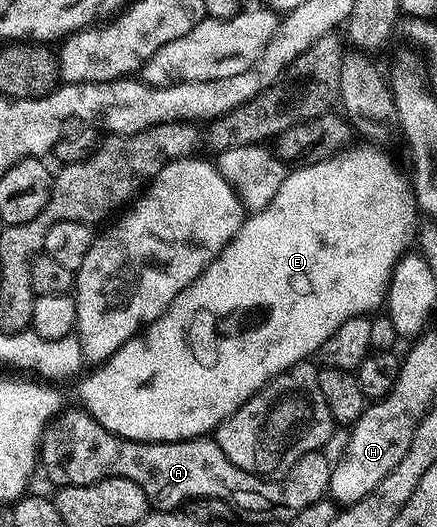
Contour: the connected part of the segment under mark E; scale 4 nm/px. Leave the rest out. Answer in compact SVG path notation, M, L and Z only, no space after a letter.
M349 148L349 149L347 149L347 150L345 150L345 151L344 151L344 152L343 152L343 153L342 153L342 154L335 154L335 155L334 155L334 156L333 156L333 157L332 157L332 158L330 158L330 159L329 159L329 160L325 160L325 161L324 161L324 162L318 162L318 163L317 163L317 164L309 164L309 165L308 165L308 166L300 166L300 167L298 167L298 168L295 168L295 169L292 169L292 170L291 170L291 171L290 171L290 173L288 173L288 176L287 176L287 179L286 179L286 180L284 180L284 181L283 181L283 183L282 183L282 184L281 184L281 188L279 188L279 189L278 189L278 190L277 190L277 196L273 196L273 200L272 200L272 201L271 201L271 203L269 203L269 204L268 204L268 206L266 206L266 208L265 208L265 209L263 209L263 210L257 210L257 211L254 211L254 213L252 213L252 214L251 214L251 215L250 215L250 217L248 217L248 218L247 218L247 219L246 219L246 221L244 221L244 223L243 223L243 227L241 227L241 228L240 228L240 230L238 230L238 231L237 231L237 233L235 233L235 238L234 238L234 240L233 240L233 241L231 241L231 243L230 243L230 244L229 244L229 245L227 245L227 247L226 247L226 248L224 248L224 250L223 250L223 251L222 251L222 252L221 252L221 253L219 253L219 256L218 256L218 258L215 258L215 259L213 259L213 260L212 260L212 262L210 262L210 263L209 263L209 265L207 265L207 266L206 266L206 268L204 268L204 270L203 270L203 271L202 271L202 272L201 272L201 276L197 276L197 280L193 280L193 284L189 284L189 288L185 288L185 289L184 289L184 290L182 290L182 291L181 291L181 292L180 292L180 294L178 294L178 295L177 295L177 296L176 296L176 297L175 297L175 299L174 299L174 300L173 300L173 304L169 304L169 308L165 308L165 312L164 312L164 313L163 313L163 314L162 314L162 315L161 315L161 316L157 316L157 320L153 320L153 321L152 321L152 322L151 322L151 323L150 323L150 324L149 324L149 325L147 325L147 328L146 328L146 330L144 330L144 331L142 331L142 332L140 332L140 333L138 333L138 334L136 334L136 335L135 335L135 337L134 337L134 338L131 338L131 339L129 339L129 341L128 341L128 342L126 342L126 343L125 343L125 344L121 344L121 348L117 348L117 352L113 352L113 356L109 356L109 357L108 357L108 358L107 358L107 360L106 360L106 362L104 362L104 363L102 363L102 364L99 364L99 365L96 365L96 366L95 366L95 367L94 367L94 369L92 369L92 370L95 370L95 371L93 371L93 372L92 372L92 374L87 374L87 375L85 375L85 376L84 376L84 378L83 378L83 383L81 383L81 384L80 384L80 386L79 386L79 398L80 398L80 400L81 400L81 401L83 401L83 406L84 406L84 408L83 408L83 410L84 410L84 411L86 411L86 413L87 413L87 414L88 414L88 415L90 415L90 416L91 416L91 417L92 417L92 418L94 418L94 419L95 419L95 421L97 421L97 422L99 422L99 423L100 423L100 425L102 425L102 426L103 426L103 427L105 427L105 428L106 428L106 430L108 430L108 431L109 431L109 432L110 432L110 434L115 434L115 435L116 435L116 436L117 436L117 437L118 437L118 438L128 438L128 440L130 440L130 442L180 442L180 441L181 441L181 440L185 440L185 439L186 439L186 438L202 438L202 437L204 437L204 436L207 436L207 435L210 435L210 434L211 434L211 433L212 433L212 431L214 431L214 429L215 429L215 427L217 427L217 426L220 426L220 425L221 425L221 424L222 424L222 423L223 423L223 422L224 422L224 420L226 420L226 418L228 418L228 416L230 416L230 415L231 415L231 414L232 414L232 413L233 413L233 412L237 412L237 408L241 408L241 404L242 404L242 403L243 403L243 402L248 402L248 401L249 401L249 400L250 400L250 398L252 398L252 396L254 396L254 395L255 395L255 394L256 394L256 392L258 392L258 390L259 390L259 389L261 389L261 388L262 388L262 387L263 387L263 386L266 386L266 385L267 385L267 383L269 383L269 382L272 382L272 381L273 381L273 380L274 380L274 379L275 379L275 377L277 377L277 376L278 376L278 375L279 375L279 374L280 374L280 373L281 373L281 372L285 372L285 371L286 371L286 370L287 370L287 369L289 369L289 368L290 368L290 367L291 367L291 366L296 366L296 365L297 365L297 364L298 364L298 363L299 363L299 362L306 362L306 361L308 361L308 359L310 359L310 358L311 358L311 357L312 357L312 356L315 356L315 355L318 355L318 353L319 353L319 349L320 349L320 348L321 348L321 344L325 344L325 340L329 340L329 336L333 336L333 332L337 332L337 328L338 328L338 327L339 327L339 326L340 326L340 325L341 325L341 324L345 324L345 320L349 320L349 319L350 319L350 318L357 318L357 317L360 317L360 316L367 316L367 315L370 315L370 314L371 314L371 313L372 313L372 312L375 312L375 311L370 311L370 310L375 310L375 309L377 309L377 308L378 308L378 306L379 306L379 309L380 309L380 307L382 307L382 306L383 306L383 305L384 305L384 302L385 302L385 299L386 299L386 297L387 297L387 285L388 285L388 284L389 284L389 283L390 283L390 282L391 282L391 270L392 270L392 268L393 268L393 267L395 267L395 264L396 264L396 262L398 262L398 261L399 261L399 259L400 259L400 257L401 257L401 256L402 256L402 255L404 255L404 254L406 254L406 253L408 253L408 250L409 250L409 247L410 247L410 246L407 246L407 245L409 245L409 244L410 244L410 242L411 242L411 245L412 245L412 242L413 242L413 239L414 239L414 238L415 238L415 237L416 237L416 234L417 234L417 221L416 221L416 222L415 222L415 214L416 214L416 215L417 215L417 207L416 207L416 204L415 204L415 199L414 199L414 197L413 197L413 194L412 194L412 191L411 191L411 190L410 190L410 189L409 189L409 184L408 184L408 181L407 181L407 180L406 180L406 179L405 179L405 178L404 178L404 175L403 175L403 178L402 178L402 176L401 176L401 175L399 175L399 174L395 174L395 166L394 166L394 164L393 164L393 163L391 163L391 162L390 162L390 160L389 160L389 159L387 159L387 158L386 158L386 156L385 156L385 155L383 155L383 154L382 154L382 152L381 152L381 151L379 151L379 150L382 150L382 149L379 149L379 148L369 148L369 149L373 149L373 150L355 150L355 149L356 149L356 148Z

